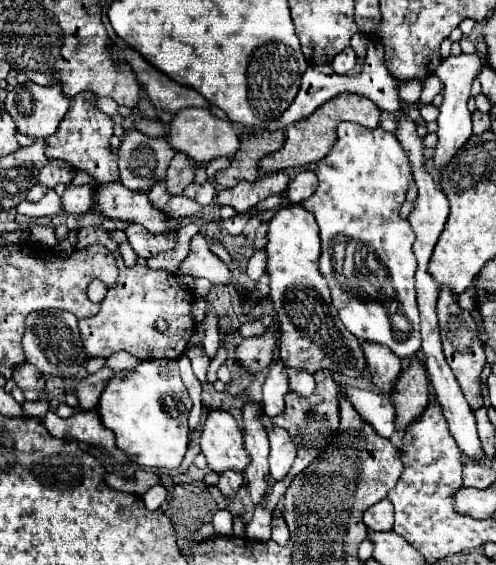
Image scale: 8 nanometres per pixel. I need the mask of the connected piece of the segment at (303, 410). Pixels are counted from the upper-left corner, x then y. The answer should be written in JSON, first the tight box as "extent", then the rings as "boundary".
{"extent":[268,369,340,507],"boundary":[[[328,369],[314,373],[314,379],[316,379],[316,389],[314,389],[314,393],[312,393],[310,397],[300,397],[300,403],[286,403],[284,413],[272,419],[274,425],[284,427],[284,429],[290,433],[290,437],[294,439],[294,445],[298,447],[298,457],[296,457],[296,461],[294,461],[290,473],[286,475],[284,481],[274,483],[272,491],[268,493],[268,499],[270,499],[272,507],[274,507],[276,501],[286,493],[290,481],[322,453],[322,449],[328,445],[328,439],[338,431],[338,389],[340,389],[340,387],[338,387],[338,383],[332,379],[332,375],[330,375]]]}

